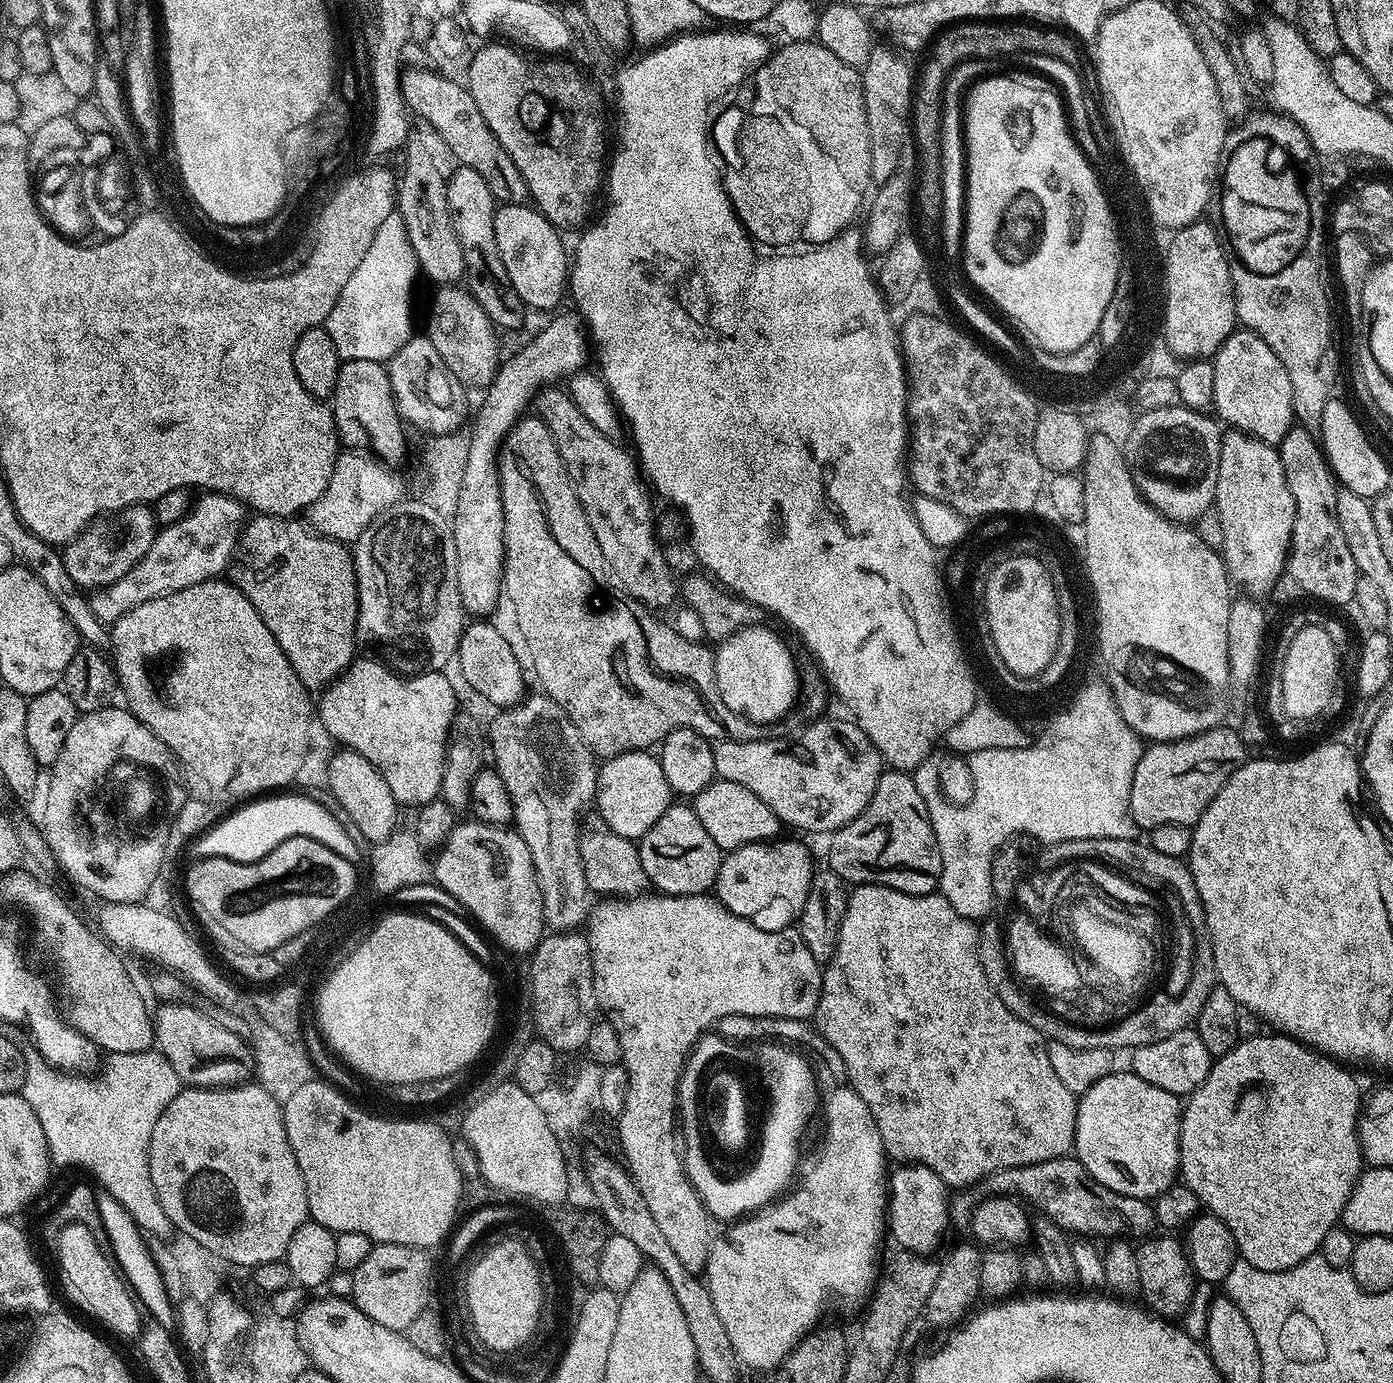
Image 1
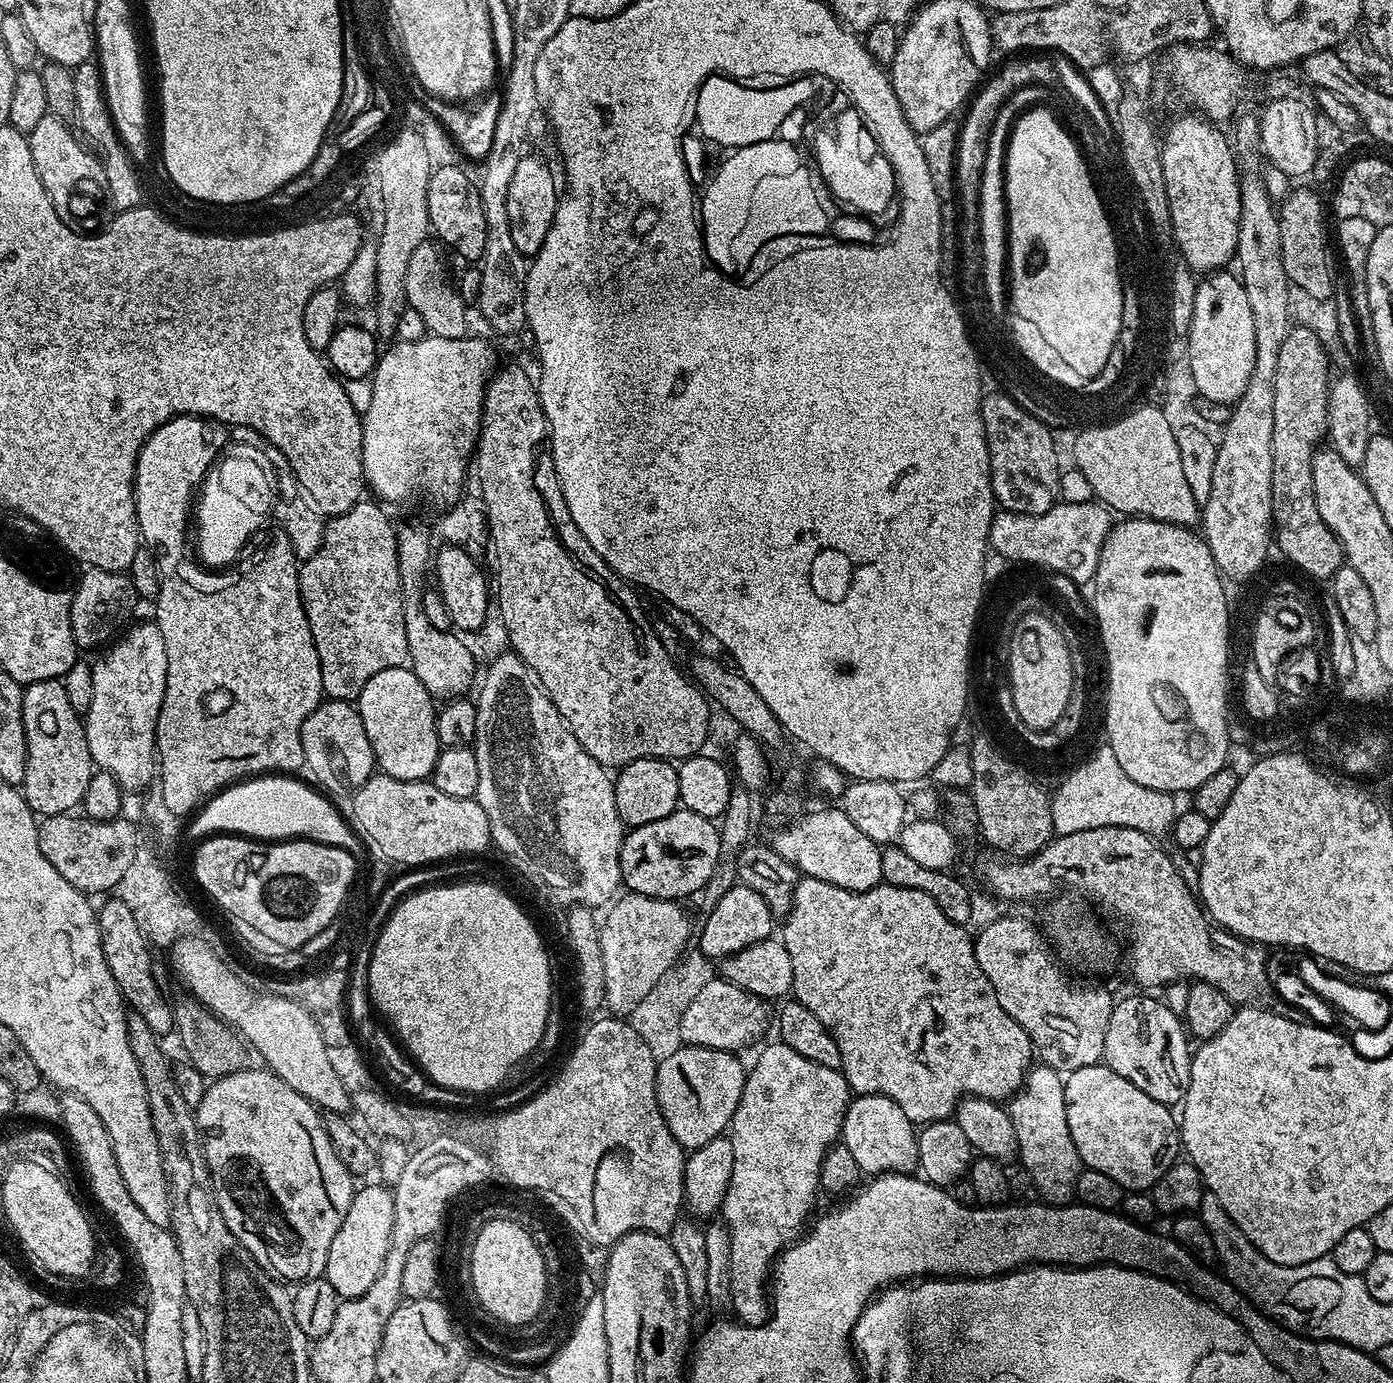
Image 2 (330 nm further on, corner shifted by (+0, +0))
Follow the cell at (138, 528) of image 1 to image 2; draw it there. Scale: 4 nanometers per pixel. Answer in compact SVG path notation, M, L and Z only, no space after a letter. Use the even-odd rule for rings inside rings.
M88 568L85 573L80 581L78 579L75 581L70 606L70 626L74 634L74 642L80 650L96 648L99 644L107 645L132 620L130 619L132 611L138 603L132 578L124 572Z

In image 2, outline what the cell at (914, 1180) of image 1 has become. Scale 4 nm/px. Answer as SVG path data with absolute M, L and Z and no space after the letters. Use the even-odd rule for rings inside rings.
M856 1096L849 1099L844 1115L842 1143L846 1150L850 1150L854 1162L858 1162L861 1173L868 1175L869 1172L872 1178L885 1172L915 1173L920 1166L917 1135L917 1125L906 1118L898 1102L885 1096Z

